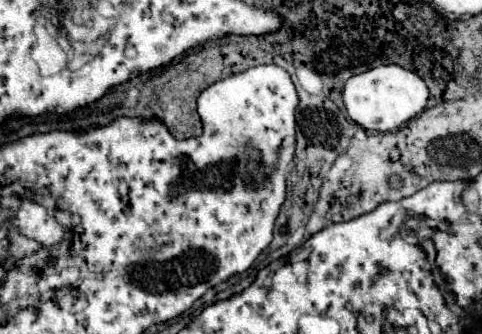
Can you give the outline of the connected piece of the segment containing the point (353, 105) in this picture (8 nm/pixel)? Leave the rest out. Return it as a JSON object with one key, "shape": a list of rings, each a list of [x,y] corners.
{"shape":[[[380,65],[374,69],[368,69],[364,73],[352,75],[344,85],[344,105],[348,111],[348,117],[356,121],[360,127],[370,131],[396,131],[416,115],[420,115],[426,107],[426,101],[430,97],[430,91],[422,77],[418,77],[414,71],[408,71],[400,65]]]}

